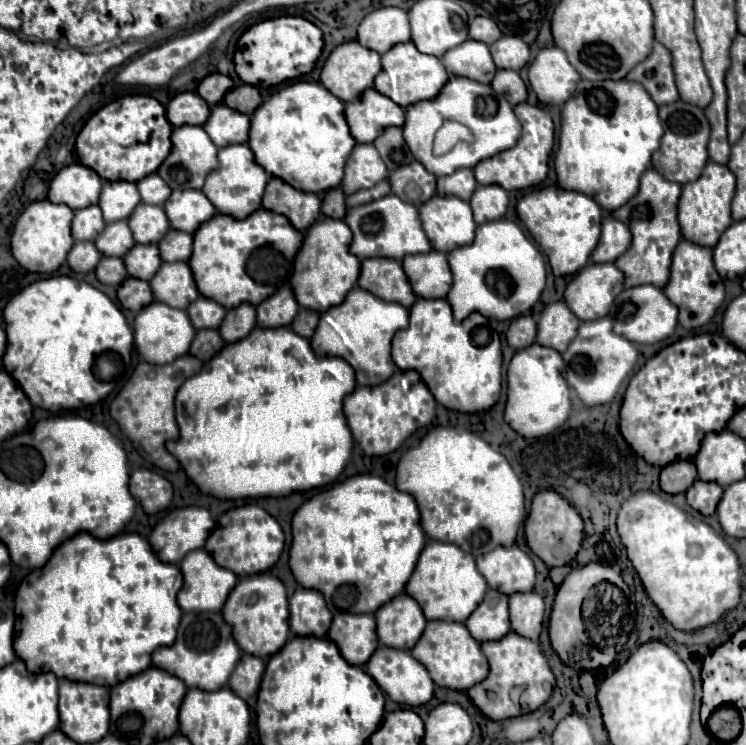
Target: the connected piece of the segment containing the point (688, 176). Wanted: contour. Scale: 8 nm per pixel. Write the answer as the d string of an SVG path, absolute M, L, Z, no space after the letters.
M677 100L673 104L661 106L659 118L663 120L665 134L663 134L659 150L653 156L653 168L671 182L687 184L691 180L697 180L707 164L707 142L709 142L709 132L711 132L703 110L693 104L685 104Z

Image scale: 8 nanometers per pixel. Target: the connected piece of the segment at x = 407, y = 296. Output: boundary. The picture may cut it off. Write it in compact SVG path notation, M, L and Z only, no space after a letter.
M393 258L361 260L359 286L367 288L367 292L375 292L375 296L383 300L399 300L399 304L407 304L407 308L415 302L401 262Z

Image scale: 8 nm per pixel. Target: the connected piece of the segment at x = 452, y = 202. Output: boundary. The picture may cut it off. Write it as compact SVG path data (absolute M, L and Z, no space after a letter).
M431 196L419 206L419 218L431 246L439 252L451 252L459 244L471 244L475 238L475 220L469 202L457 196Z

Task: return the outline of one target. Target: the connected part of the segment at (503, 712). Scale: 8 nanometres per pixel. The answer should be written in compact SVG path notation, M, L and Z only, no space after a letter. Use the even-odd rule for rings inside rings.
M509 632L501 640L495 642L481 642L481 650L489 660L489 676L469 688L469 696L473 704L487 714L491 720L505 720L513 718L525 712L537 710L553 692L555 676L545 660L545 656L539 650L539 644L533 640L527 640L519 636L517 632ZM519 690L519 698L513 696L513 692Z

